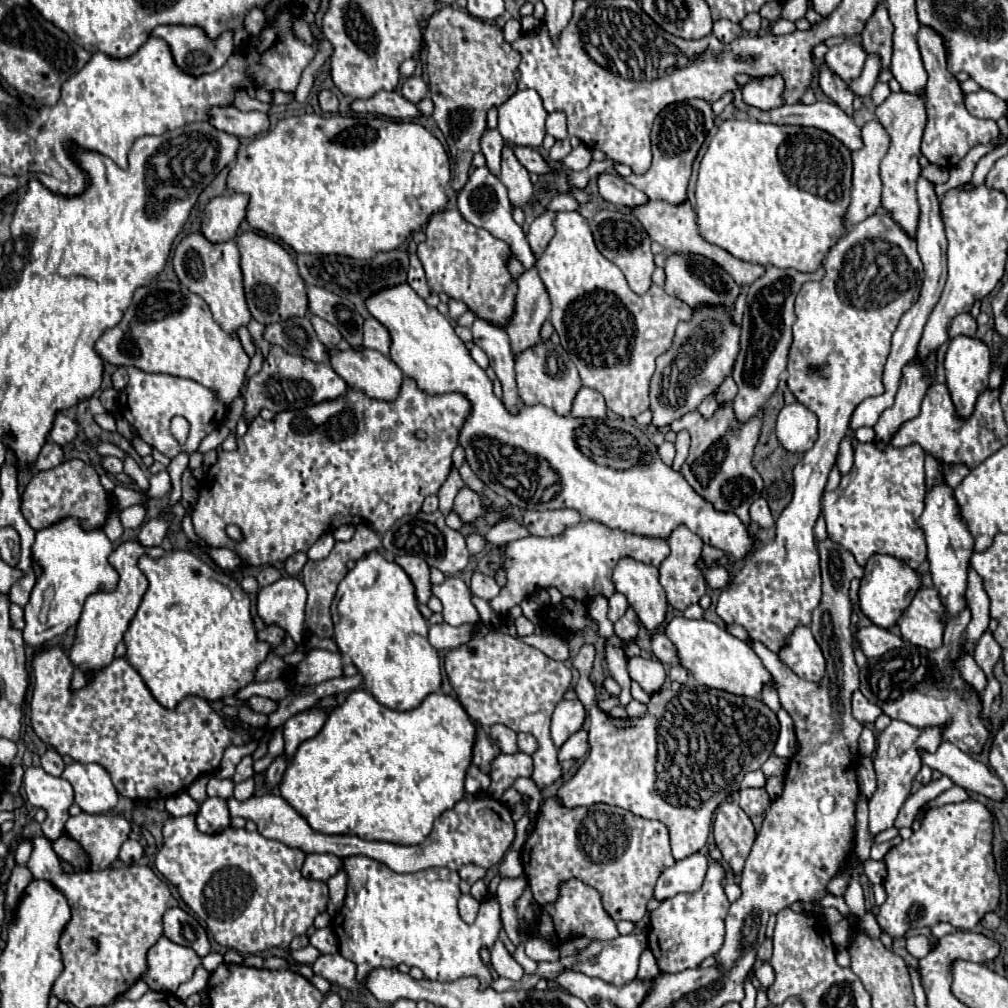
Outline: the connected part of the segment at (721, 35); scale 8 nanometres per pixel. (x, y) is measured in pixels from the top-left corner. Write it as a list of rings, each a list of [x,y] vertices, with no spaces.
[[[719,19],[713,23],[713,35],[717,39],[721,39],[723,43],[731,43],[735,37],[741,35],[741,25],[739,23],[733,23],[729,19]]]

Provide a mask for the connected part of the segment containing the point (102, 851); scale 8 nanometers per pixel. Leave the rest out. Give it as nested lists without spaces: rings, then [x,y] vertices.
[[[79,813],[65,823],[65,835],[71,837],[89,857],[89,869],[107,869],[117,859],[131,825],[123,815]]]

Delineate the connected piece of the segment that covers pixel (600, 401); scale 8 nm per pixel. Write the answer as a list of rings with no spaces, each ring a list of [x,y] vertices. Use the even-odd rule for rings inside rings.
[[[581,387],[573,399],[571,415],[573,417],[595,417],[595,419],[599,419],[599,417],[605,417],[605,413],[607,413],[607,407],[605,407],[603,395],[599,391]]]

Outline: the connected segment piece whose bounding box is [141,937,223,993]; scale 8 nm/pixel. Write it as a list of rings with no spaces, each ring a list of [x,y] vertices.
[[[161,937],[149,949],[147,959],[149,959],[149,969],[141,979],[153,991],[163,991],[163,993],[175,993],[181,983],[193,977],[197,967],[205,967],[209,973],[213,973],[223,963],[221,953],[209,953],[205,957],[199,957],[191,947],[177,945],[167,937]]]

